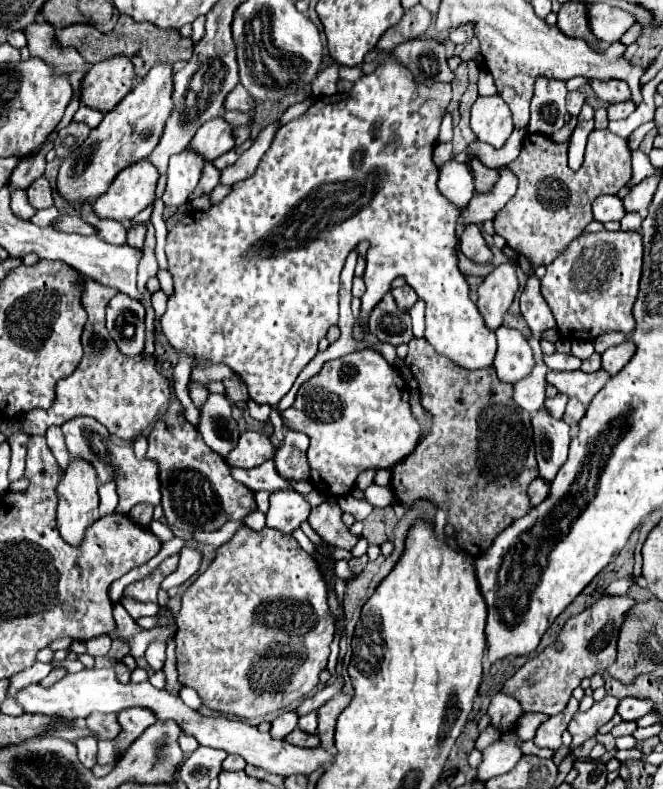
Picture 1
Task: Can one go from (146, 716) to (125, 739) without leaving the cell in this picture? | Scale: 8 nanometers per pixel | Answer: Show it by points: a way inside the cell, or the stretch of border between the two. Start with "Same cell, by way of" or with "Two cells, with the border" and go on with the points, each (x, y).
Same cell, by way of (138, 729)

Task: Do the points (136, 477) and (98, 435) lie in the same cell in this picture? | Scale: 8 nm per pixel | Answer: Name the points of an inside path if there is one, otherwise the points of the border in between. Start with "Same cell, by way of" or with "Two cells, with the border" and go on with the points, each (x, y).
Same cell, by way of (113, 460)

